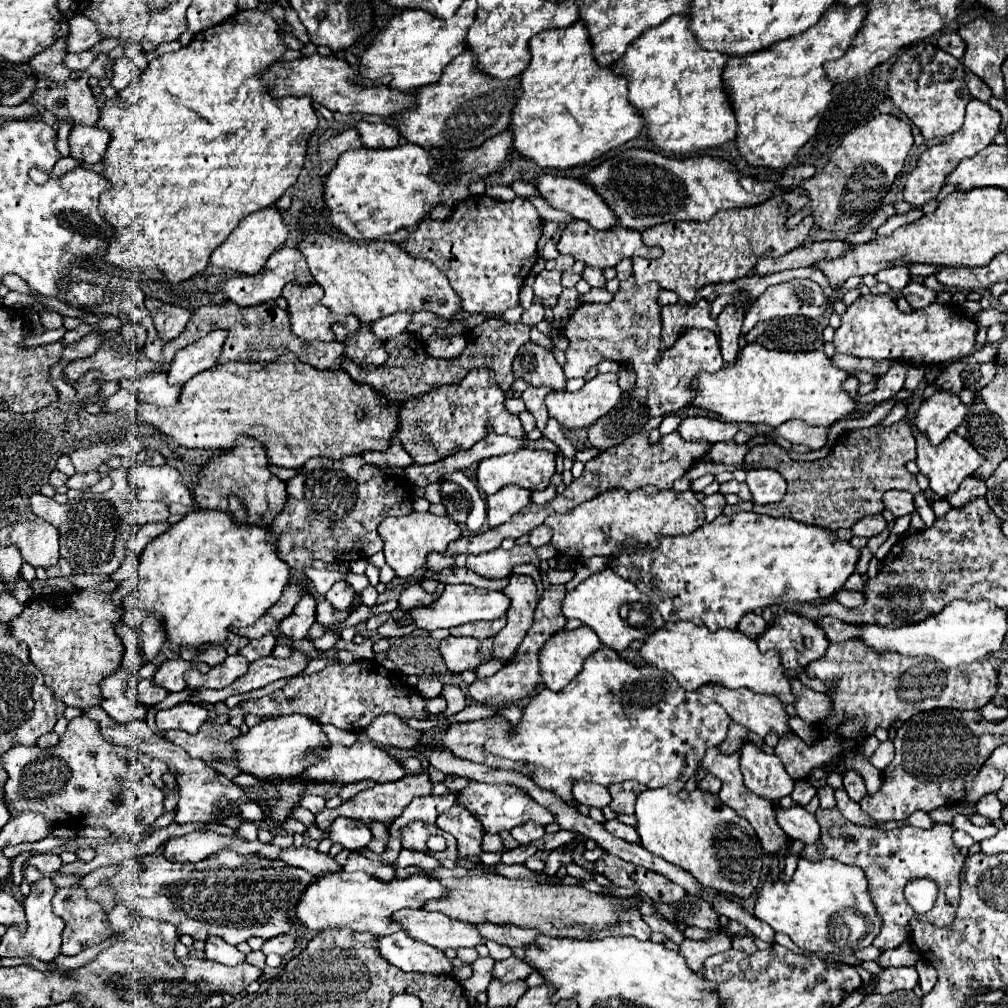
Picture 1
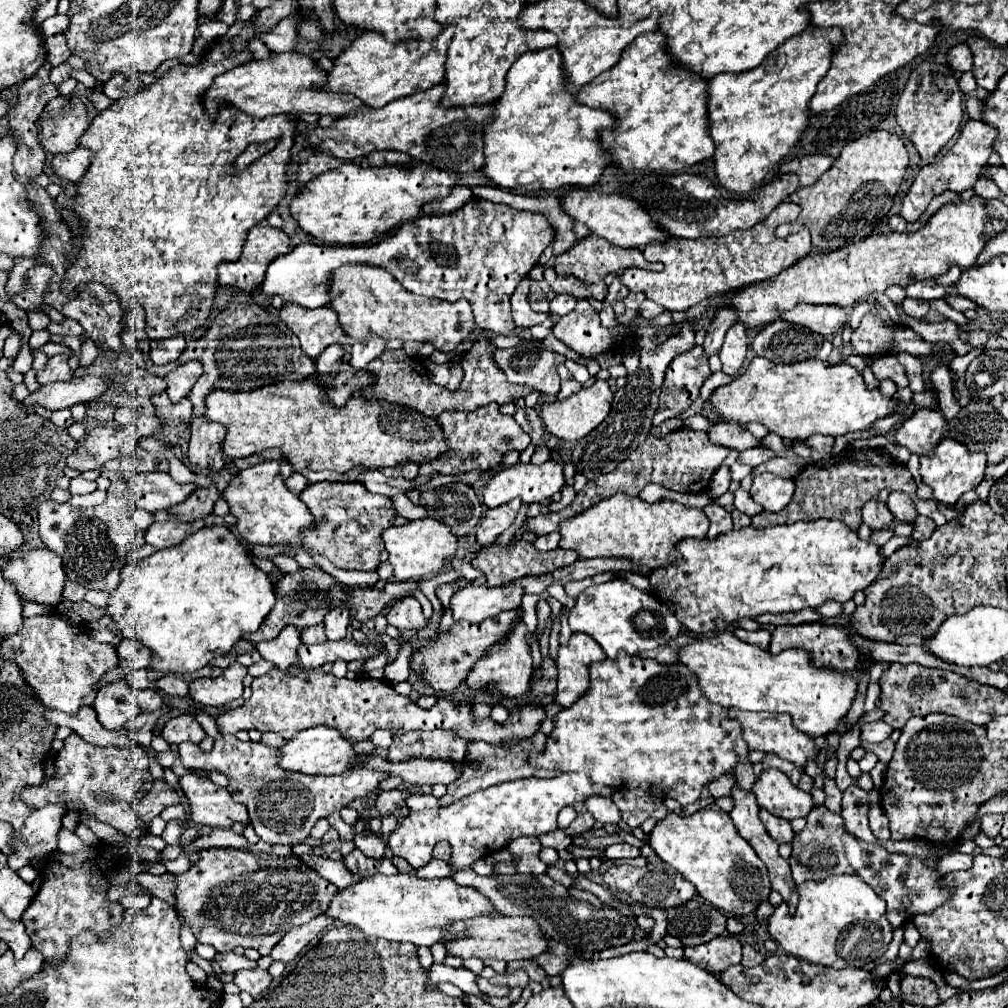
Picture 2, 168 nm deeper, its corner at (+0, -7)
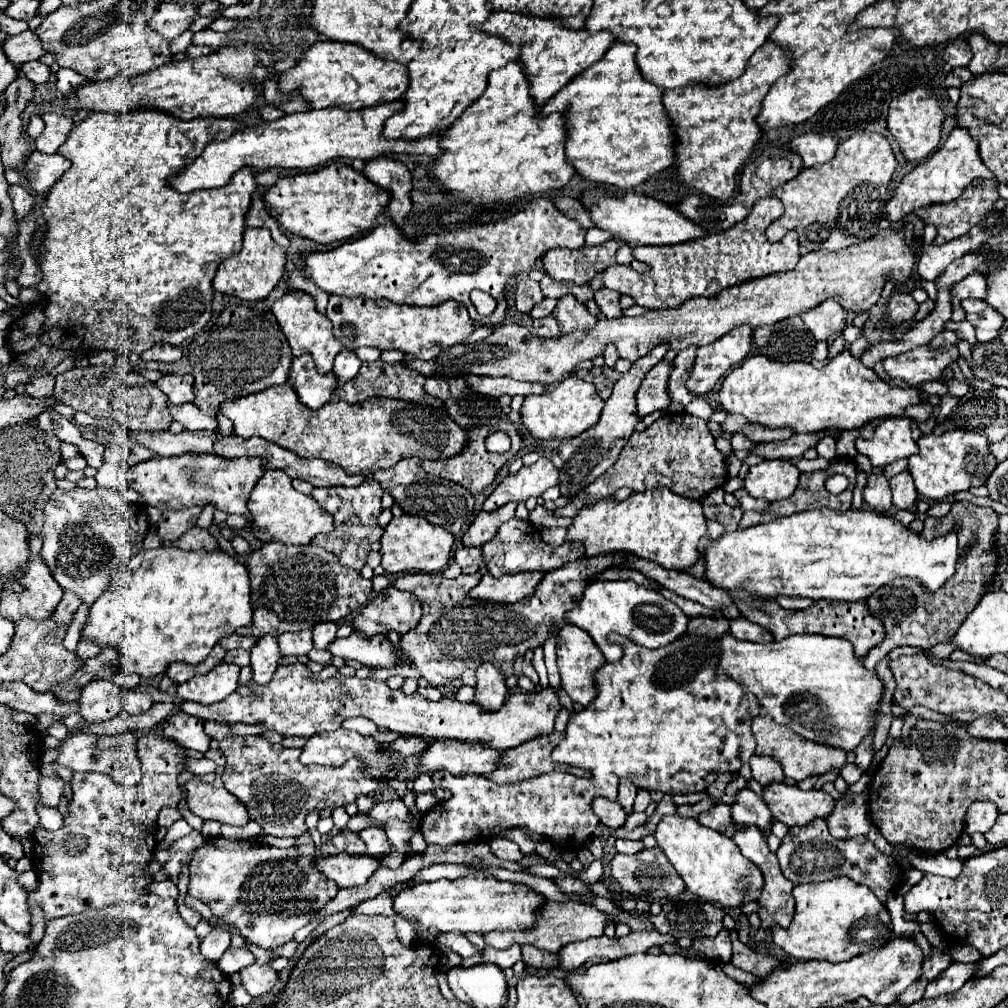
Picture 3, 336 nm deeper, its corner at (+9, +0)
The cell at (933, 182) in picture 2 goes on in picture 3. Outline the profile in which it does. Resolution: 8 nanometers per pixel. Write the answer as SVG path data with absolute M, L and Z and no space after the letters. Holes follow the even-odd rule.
M954 128L952 134L948 136L948 140L940 146L940 150L936 150L930 158L926 158L926 162L918 164L910 174L904 176L904 180L896 188L894 196L886 204L886 216L890 222L896 222L896 220L902 220L904 216L912 214L918 208L952 202L976 178L990 178L996 181L991 172L986 172L986 166L982 164L982 160L978 160L978 144L974 144L974 140L970 140L970 136L966 136L964 128Z

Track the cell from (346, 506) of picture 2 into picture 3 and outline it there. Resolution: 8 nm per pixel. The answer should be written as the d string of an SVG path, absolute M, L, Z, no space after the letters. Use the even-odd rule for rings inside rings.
M366 478L360 486L328 486L328 488L314 488L312 490L312 498L334 516L336 522L336 530L330 536L318 536L318 540L314 540L316 546L322 546L330 552L334 552L342 564L346 564L348 568L360 570L366 564L366 556L370 552L370 544L378 542L382 538L382 528L378 526L378 516L382 512L380 506L380 498L382 498L384 490L380 488L380 484L372 478Z

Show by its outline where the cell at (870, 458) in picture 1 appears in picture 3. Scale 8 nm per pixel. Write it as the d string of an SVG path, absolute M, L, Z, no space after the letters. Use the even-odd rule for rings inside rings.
M836 460L826 472L812 472L812 474L800 474L800 484L798 484L798 488L796 488L796 492L794 492L794 496L790 496L790 498L786 498L786 500L780 500L780 502L774 502L774 504L770 504L770 508L766 510L766 512L762 512L760 514L760 518L758 518L758 512L744 512L744 516L742 516L742 520L740 520L740 528L750 528L750 526L756 526L756 524L764 524L764 522L770 522L770 520L774 520L774 518L782 518L782 516L790 516L790 514L796 514L796 512L802 512L802 510L814 510L814 508L832 508L832 510L848 510L850 506L852 506L852 490L854 490L854 486L856 486L856 466L854 466L854 462L852 460ZM838 462L848 462L848 480L850 480L850 486L842 492L842 494L838 494L838 496L834 496L834 494L830 494L826 488L824 488L824 480L830 476L830 474L836 474L838 472Z

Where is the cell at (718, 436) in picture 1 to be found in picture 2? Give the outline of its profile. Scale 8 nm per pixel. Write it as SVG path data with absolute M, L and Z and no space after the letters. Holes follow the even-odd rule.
M727 421L713 423L707 429L707 435L709 435L709 441L711 443L719 443L721 447L729 447L729 449L737 449L737 451L743 451L743 449L749 449L749 447L761 445L761 441L755 439L739 423L727 423Z

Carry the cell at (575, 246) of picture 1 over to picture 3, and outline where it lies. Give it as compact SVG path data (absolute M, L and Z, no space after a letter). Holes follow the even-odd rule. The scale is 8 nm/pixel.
M610 240L610 242L602 244L602 246L594 246L594 248L586 246L586 248L580 248L580 250L554 248L554 250L550 250L550 252L542 258L542 264L544 264L544 270L546 270L554 280L560 280L560 282L568 280L568 282L574 282L574 284L584 284L584 282L588 282L596 272L604 272L604 270L606 270L608 266L612 266L612 264L630 266L632 270L636 270L636 272L640 272L640 274L642 274L642 272L648 272L646 264L634 260L632 248L630 248L626 242L622 242L622 240Z

